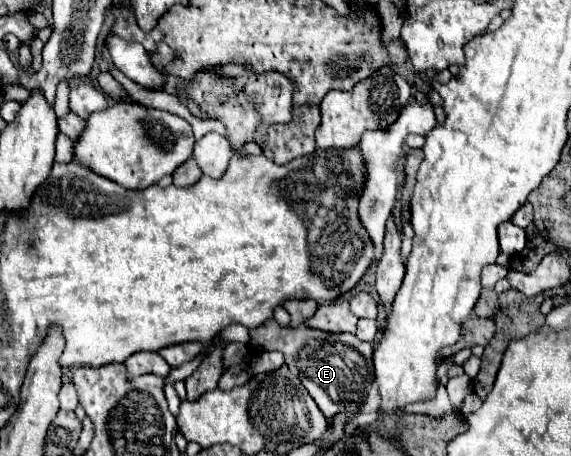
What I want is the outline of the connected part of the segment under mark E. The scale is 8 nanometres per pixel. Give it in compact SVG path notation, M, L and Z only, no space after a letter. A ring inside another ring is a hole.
M288 298L282 306L290 312L290 326L282 328L274 318L270 318L260 328L254 328L250 332L250 346L254 350L282 352L286 364L300 378L326 418L334 418L340 412L358 412L366 402L368 390L372 388L374 380L372 344L358 340L354 334L328 334L304 326L304 318L316 312L318 304L314 300Z

